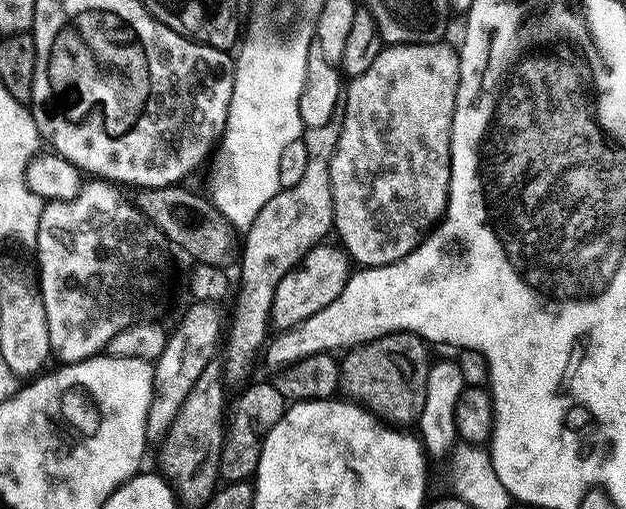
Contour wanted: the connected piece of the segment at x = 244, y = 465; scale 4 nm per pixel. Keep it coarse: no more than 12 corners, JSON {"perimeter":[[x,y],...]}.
{"perimeter":[[271,381],[246,387],[226,414],[219,481],[255,475],[286,399]]}

